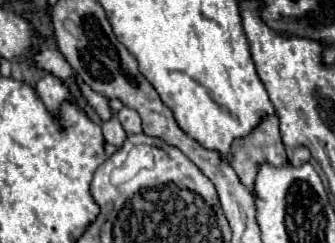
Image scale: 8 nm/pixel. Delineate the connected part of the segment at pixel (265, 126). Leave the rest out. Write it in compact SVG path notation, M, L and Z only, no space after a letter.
M278 116L264 118L250 136L236 140L232 156L232 168L240 176L240 182L256 198L256 192L252 192L252 184L256 180L260 164L288 164L288 156L278 130Z

